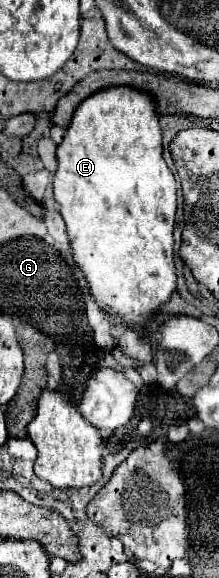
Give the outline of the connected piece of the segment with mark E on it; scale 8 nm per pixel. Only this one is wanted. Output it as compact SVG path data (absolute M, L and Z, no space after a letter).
M110 86L102 88L96 94L90 94L74 112L72 122L56 150L58 156L58 170L54 174L54 198L60 204L60 214L66 222L66 232L70 238L70 246L74 250L74 260L90 280L90 290L94 300L104 304L104 310L110 314L118 314L124 318L124 322L132 328L136 328L142 334L148 334L146 320L156 312L156 308L172 296L176 290L176 274L174 274L174 260L172 260L172 230L174 230L174 214L176 214L176 180L170 168L166 166L166 160L162 156L162 128L160 128L160 114L158 114L158 102L152 94L132 88L132 86Z

